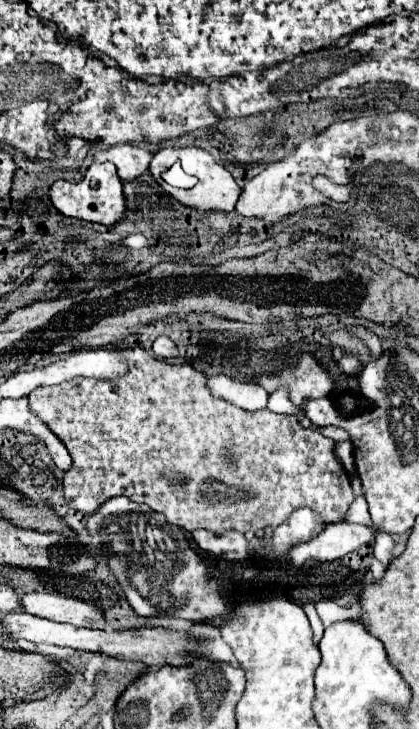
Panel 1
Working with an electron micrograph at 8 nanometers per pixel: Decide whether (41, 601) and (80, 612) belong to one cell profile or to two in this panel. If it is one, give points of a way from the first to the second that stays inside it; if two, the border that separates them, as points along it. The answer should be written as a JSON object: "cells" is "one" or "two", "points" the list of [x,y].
{"cells":"one","points":[[60,609]]}

